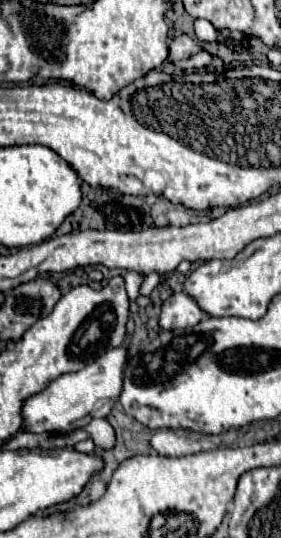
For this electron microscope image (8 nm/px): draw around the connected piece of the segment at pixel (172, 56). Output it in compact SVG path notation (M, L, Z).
M177 36L171 40L169 44L169 58L167 62L177 62L177 60L185 60L191 58L193 54L197 54L201 48L189 38L189 36Z

